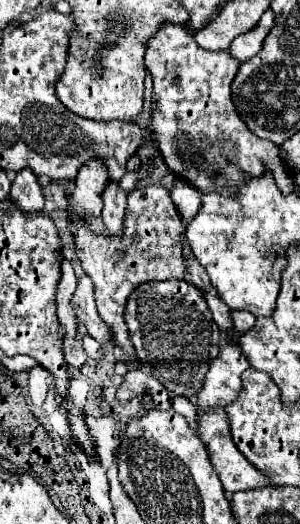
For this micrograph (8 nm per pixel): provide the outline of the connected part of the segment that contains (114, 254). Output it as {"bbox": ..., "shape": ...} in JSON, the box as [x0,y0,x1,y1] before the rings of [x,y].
{"bbox":[71,183,189,361],"shape":[[[149,183],[129,193],[123,237],[101,237],[87,223],[77,223],[71,227],[81,267],[95,285],[97,311],[109,325],[113,339],[127,361],[135,361],[135,349],[123,321],[125,303],[129,295],[145,281],[187,279],[189,261],[183,255],[185,227],[187,223],[181,219],[175,203],[171,203],[169,189],[161,183]]]}

